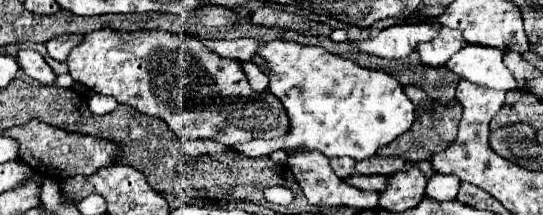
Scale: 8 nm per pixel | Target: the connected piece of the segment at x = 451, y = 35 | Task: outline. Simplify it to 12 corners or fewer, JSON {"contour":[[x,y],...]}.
{"contour":[[459,30],[441,32],[419,46],[421,62],[443,66],[463,48]]}

